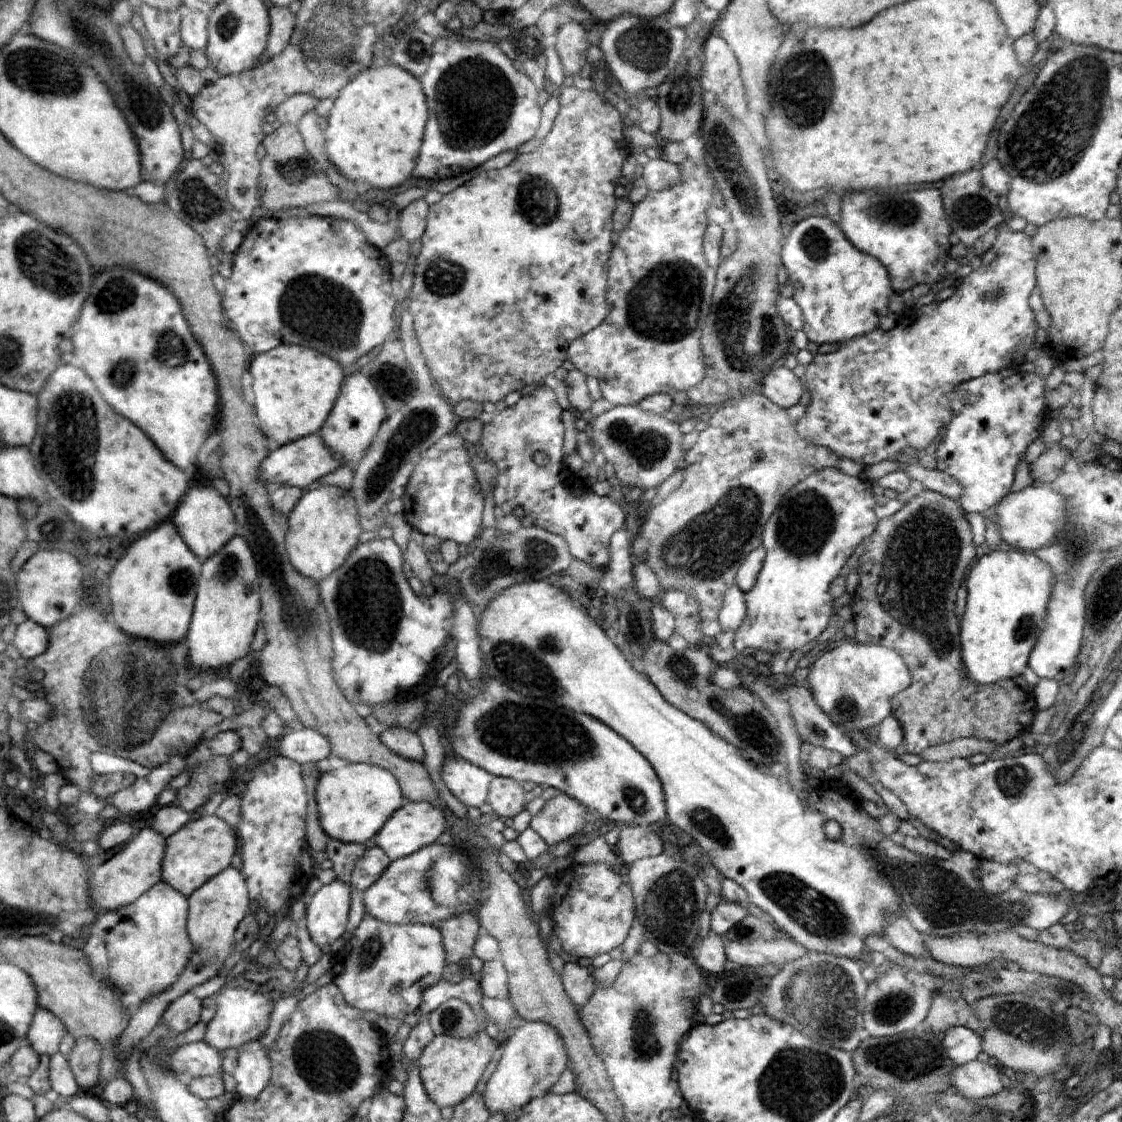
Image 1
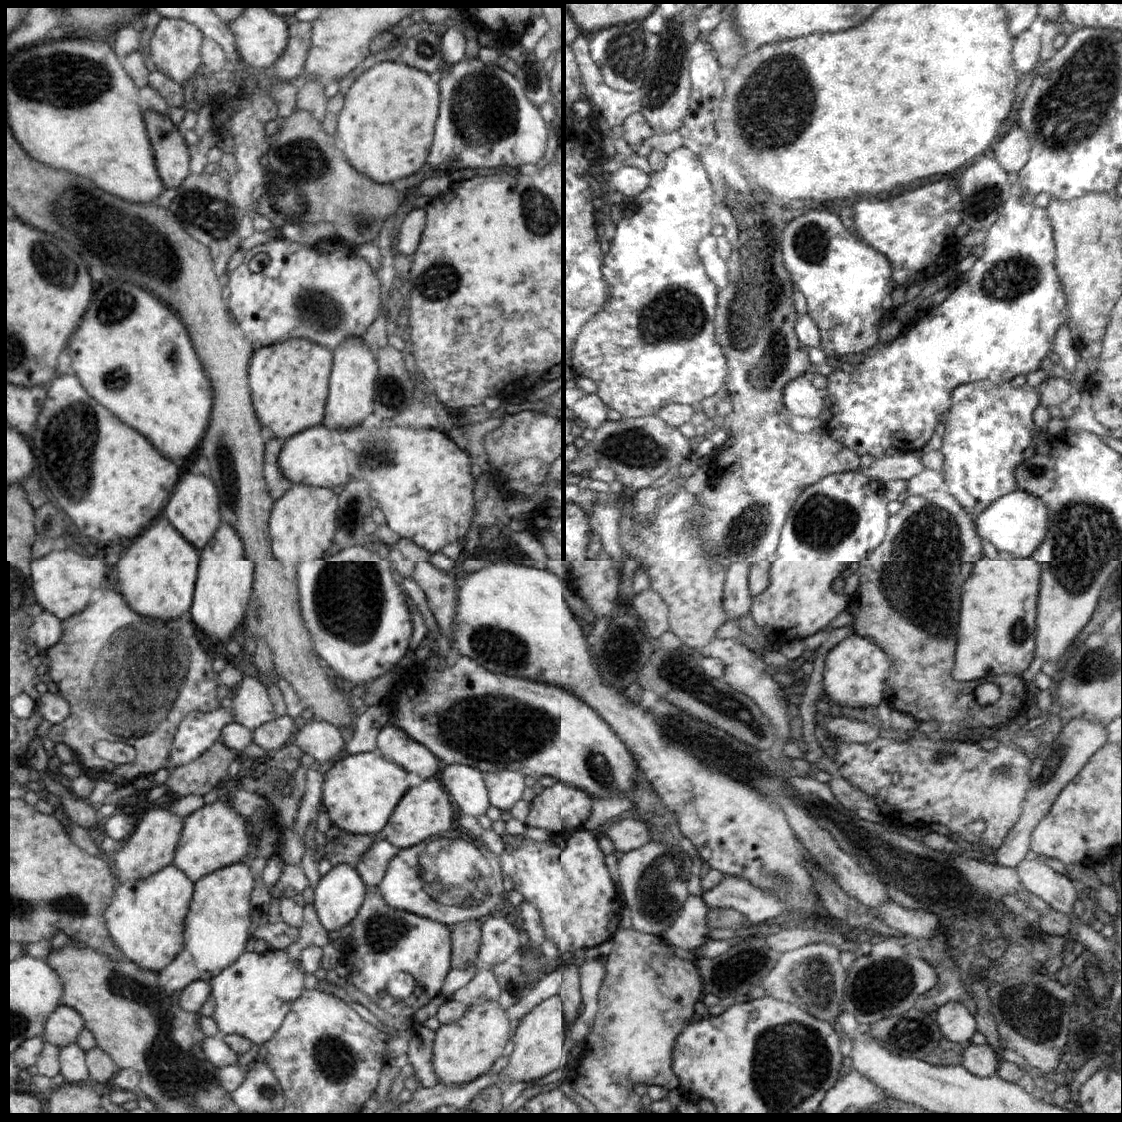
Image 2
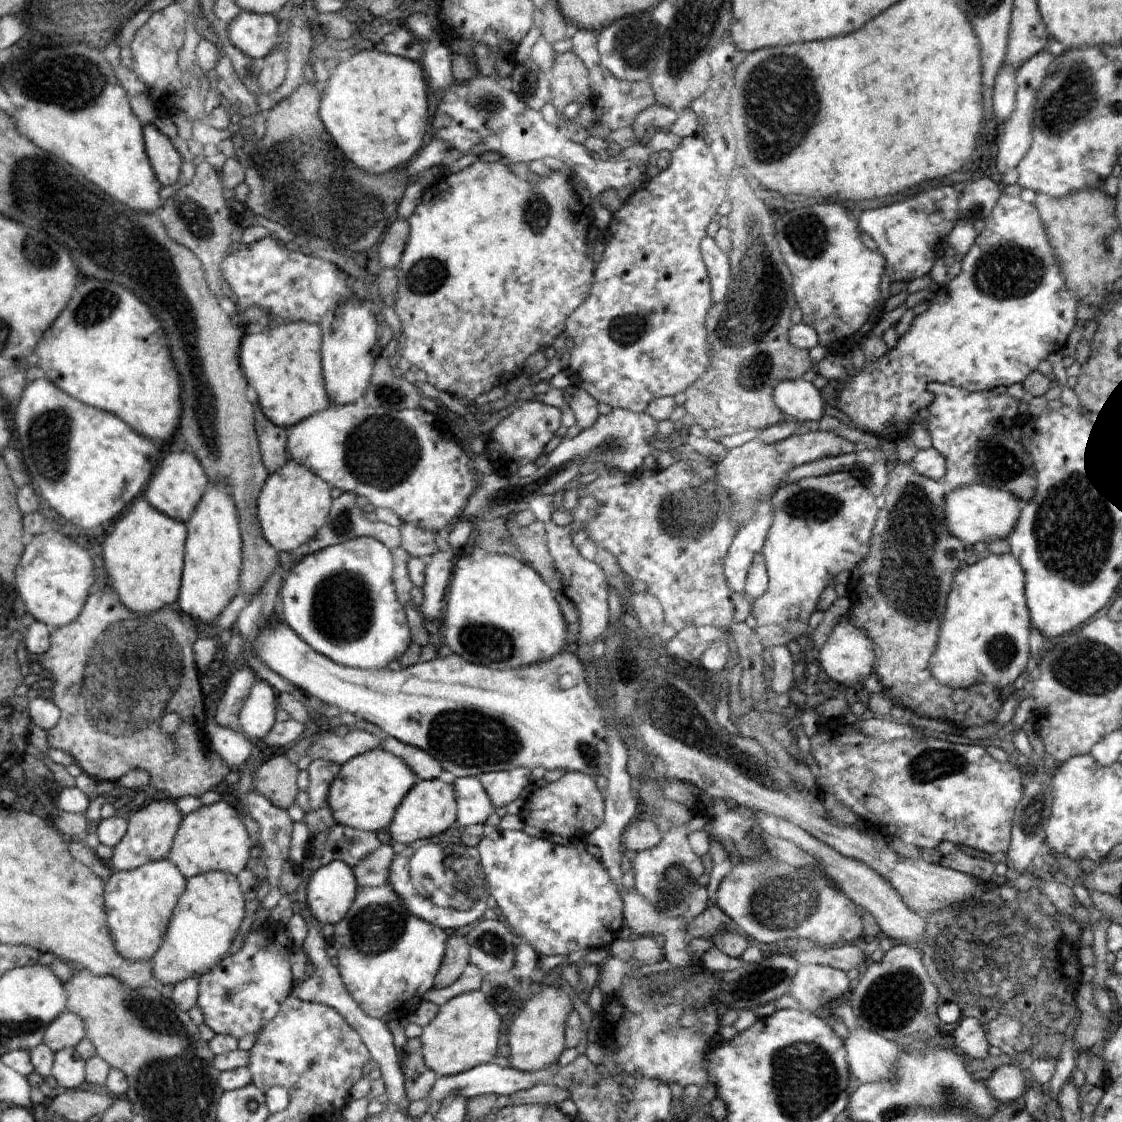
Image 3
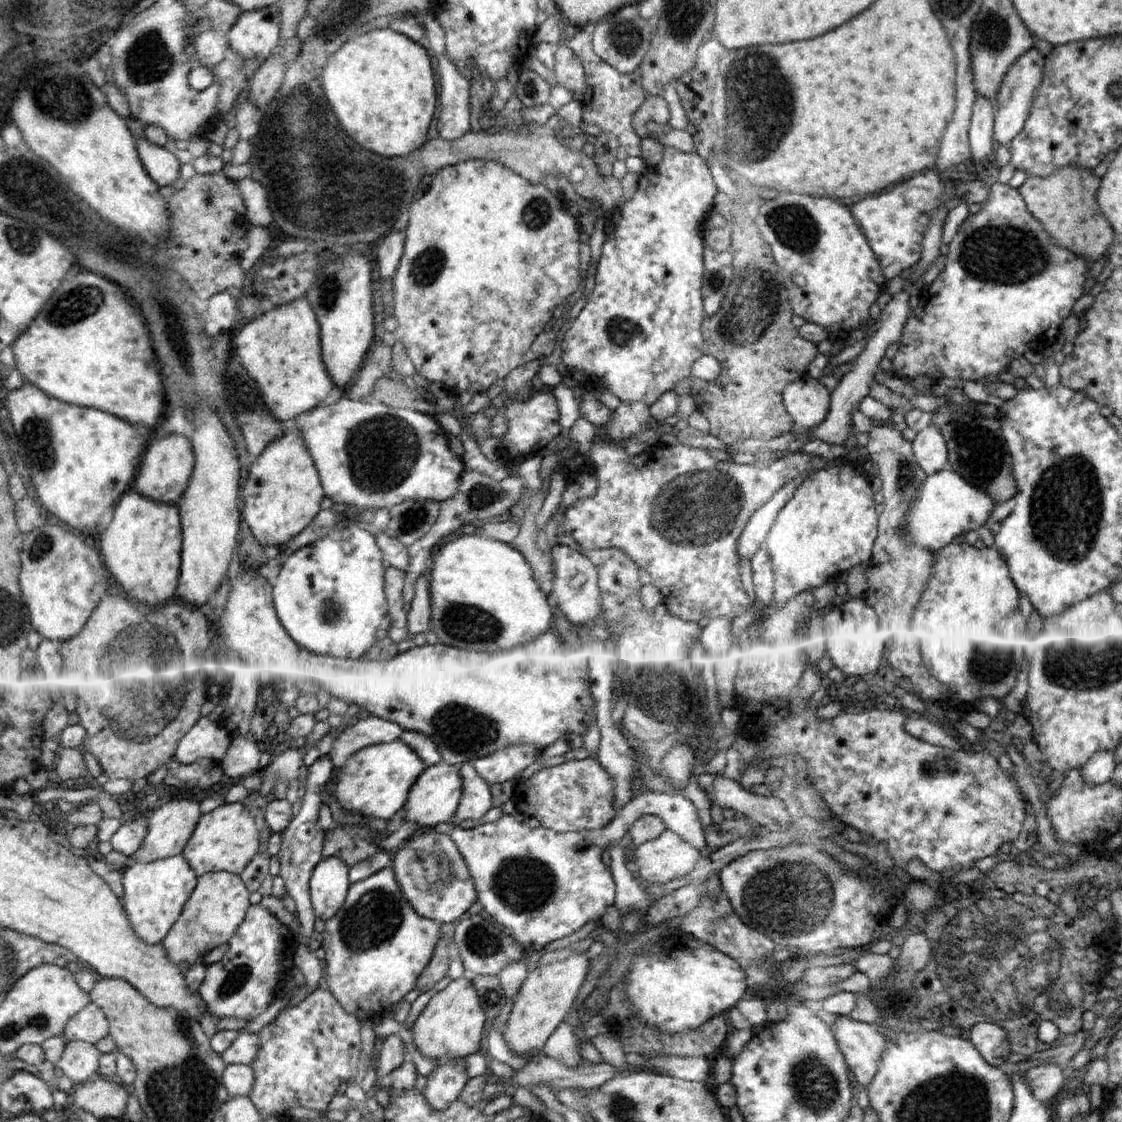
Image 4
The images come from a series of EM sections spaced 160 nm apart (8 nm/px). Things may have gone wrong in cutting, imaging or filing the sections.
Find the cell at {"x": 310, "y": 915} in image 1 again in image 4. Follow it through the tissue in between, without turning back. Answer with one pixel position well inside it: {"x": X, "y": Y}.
{"x": 329, "y": 884}

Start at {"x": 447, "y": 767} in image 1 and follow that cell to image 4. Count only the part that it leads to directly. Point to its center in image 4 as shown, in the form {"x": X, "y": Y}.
{"x": 475, "y": 804}

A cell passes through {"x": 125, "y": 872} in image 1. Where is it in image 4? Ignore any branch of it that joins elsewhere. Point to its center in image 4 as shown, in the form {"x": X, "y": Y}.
{"x": 170, "y": 827}

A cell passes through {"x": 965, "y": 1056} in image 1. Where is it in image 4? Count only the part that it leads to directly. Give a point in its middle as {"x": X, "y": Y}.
{"x": 990, "y": 1039}

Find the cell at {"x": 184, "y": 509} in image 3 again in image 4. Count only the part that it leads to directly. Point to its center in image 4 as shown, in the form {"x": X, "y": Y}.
{"x": 168, "y": 467}

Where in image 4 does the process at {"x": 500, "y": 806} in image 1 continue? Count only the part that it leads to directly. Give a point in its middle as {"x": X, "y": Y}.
{"x": 503, "y": 767}

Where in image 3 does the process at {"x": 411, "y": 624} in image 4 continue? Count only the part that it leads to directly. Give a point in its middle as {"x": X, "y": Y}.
{"x": 440, "y": 568}

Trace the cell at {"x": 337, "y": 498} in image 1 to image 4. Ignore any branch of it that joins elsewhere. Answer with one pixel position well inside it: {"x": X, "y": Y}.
{"x": 283, "y": 495}

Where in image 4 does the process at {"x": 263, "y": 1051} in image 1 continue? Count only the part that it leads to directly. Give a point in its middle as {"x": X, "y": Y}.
{"x": 240, "y": 1117}

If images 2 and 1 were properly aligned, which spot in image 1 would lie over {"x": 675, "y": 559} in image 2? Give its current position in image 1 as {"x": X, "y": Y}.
{"x": 664, "y": 548}

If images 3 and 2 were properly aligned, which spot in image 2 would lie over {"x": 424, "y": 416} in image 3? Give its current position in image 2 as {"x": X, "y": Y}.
{"x": 421, "y": 419}

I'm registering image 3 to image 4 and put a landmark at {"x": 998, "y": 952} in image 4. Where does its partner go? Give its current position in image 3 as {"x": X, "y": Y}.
{"x": 988, "y": 945}

